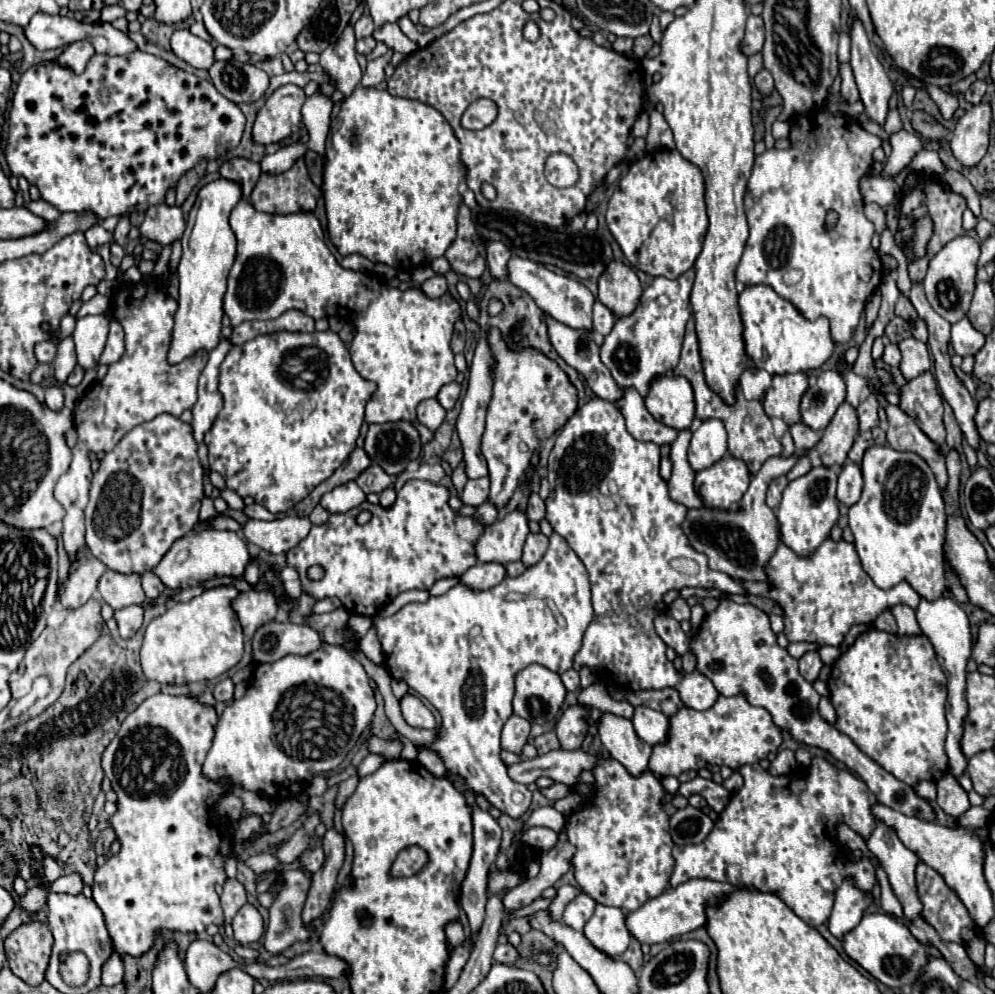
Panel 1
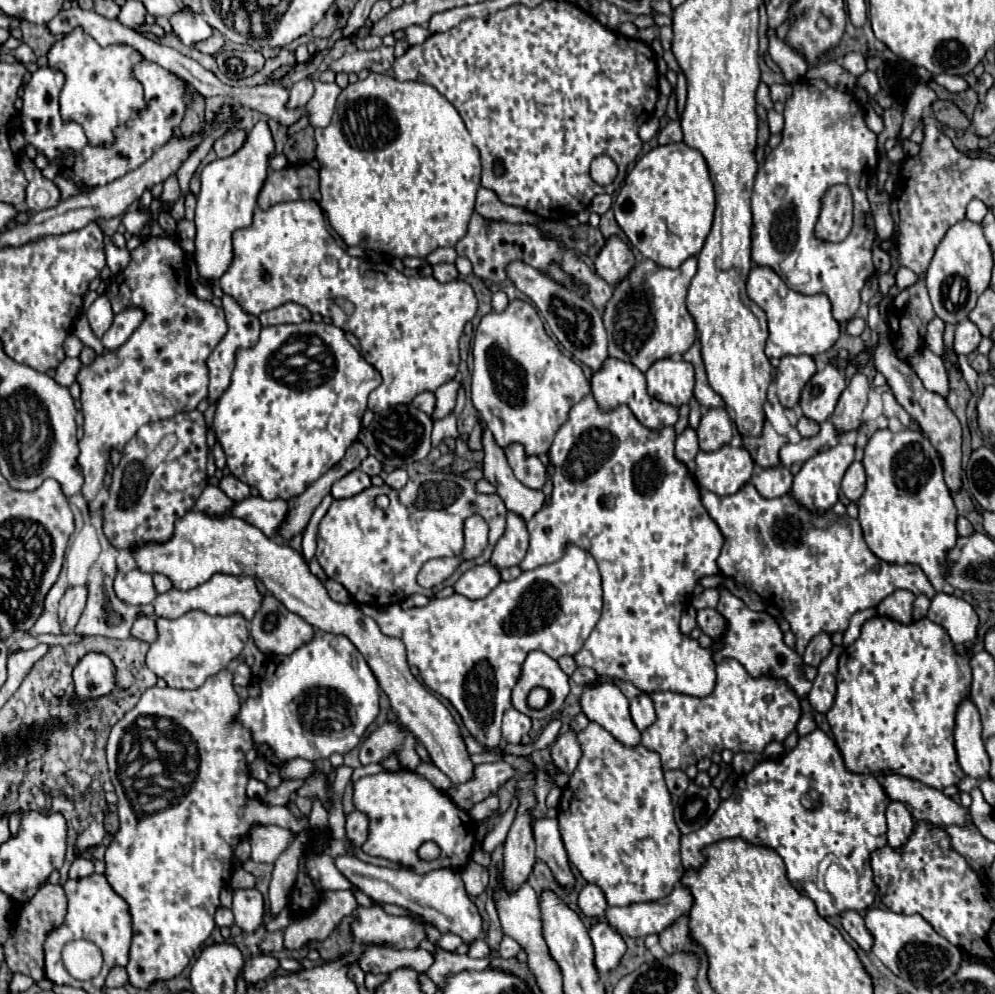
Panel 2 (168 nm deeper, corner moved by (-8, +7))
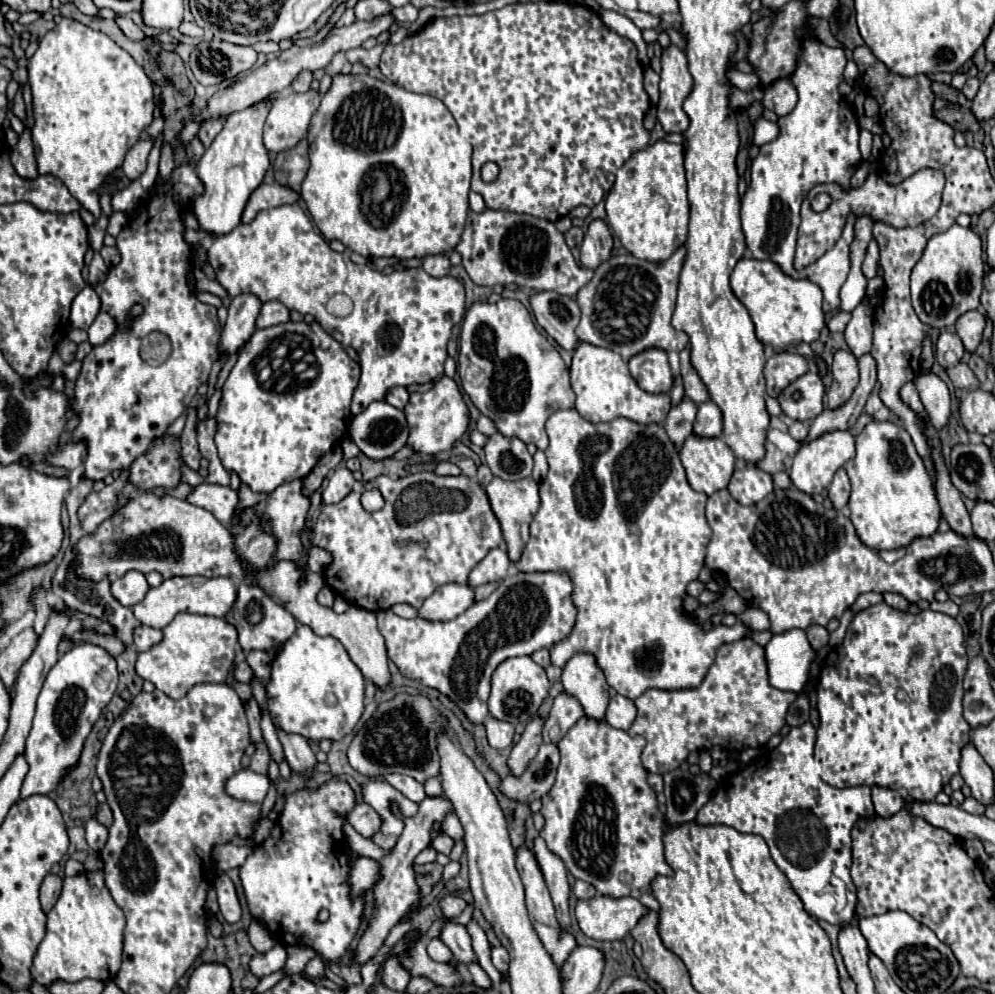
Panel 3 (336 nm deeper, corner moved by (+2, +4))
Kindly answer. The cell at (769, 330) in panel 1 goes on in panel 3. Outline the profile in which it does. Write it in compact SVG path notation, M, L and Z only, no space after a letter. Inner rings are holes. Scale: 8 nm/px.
M743 257L733 273L731 273L731 289L735 293L735 297L747 307L753 323L755 323L755 333L757 339L763 345L771 345L777 351L787 351L787 349L795 349L799 343L813 343L819 339L823 327L825 327L825 313L821 309L821 289L807 281L807 279L791 279L789 275L785 275L775 263L771 261L757 261L757 259L747 259Z

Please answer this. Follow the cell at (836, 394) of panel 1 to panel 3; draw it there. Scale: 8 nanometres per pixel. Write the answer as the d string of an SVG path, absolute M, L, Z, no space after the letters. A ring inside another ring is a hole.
M809 371L793 381L789 387L785 387L777 401L787 417L797 421L809 421L823 411L823 395L825 385L819 373Z

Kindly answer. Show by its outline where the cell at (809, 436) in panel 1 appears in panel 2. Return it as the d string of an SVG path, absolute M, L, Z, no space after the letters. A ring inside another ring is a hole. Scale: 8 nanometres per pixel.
M801 416L799 422L797 422L797 430L801 432L803 438L809 438L809 436L815 436L819 432L819 424L815 420L809 420L809 418Z

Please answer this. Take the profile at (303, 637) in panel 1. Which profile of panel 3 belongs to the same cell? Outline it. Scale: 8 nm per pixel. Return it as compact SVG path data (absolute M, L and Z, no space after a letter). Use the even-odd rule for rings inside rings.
M249 583L239 585L237 601L235 601L233 609L227 613L225 619L237 629L239 645L245 653L255 651L255 649L259 649L259 651L275 649L275 647L283 645L297 629L295 617L283 605L279 605L275 599L271 599L261 587L249 585Z

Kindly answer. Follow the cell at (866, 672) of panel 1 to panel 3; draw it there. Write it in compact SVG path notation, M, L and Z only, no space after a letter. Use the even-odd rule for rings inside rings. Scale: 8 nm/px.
M877 603L869 609L859 611L851 625L847 627L847 635L843 643L829 651L821 665L821 675L817 681L817 711L819 711L819 729L817 729L817 743L815 743L815 767L821 769L821 779L833 787L855 787L855 785L879 785L887 789L895 789L899 793L907 793L909 797L919 797L919 801L933 801L939 791L943 791L945 785L949 785L951 777L959 773L959 751L965 743L969 743L969 725L963 719L961 701L963 701L963 675L967 669L967 653L965 653L965 641L963 641L963 629L961 625L945 615L935 613L931 609L921 611L919 615L901 613L891 609L887 603Z

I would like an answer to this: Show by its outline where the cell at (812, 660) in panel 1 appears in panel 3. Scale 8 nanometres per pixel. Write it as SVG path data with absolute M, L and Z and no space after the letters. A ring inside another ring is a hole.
M811 625L809 629L805 629L805 633L807 633L807 637L809 637L809 645L811 645L815 651L819 651L821 647L825 647L827 641L829 641L829 633L827 633L827 629L821 627L821 625Z

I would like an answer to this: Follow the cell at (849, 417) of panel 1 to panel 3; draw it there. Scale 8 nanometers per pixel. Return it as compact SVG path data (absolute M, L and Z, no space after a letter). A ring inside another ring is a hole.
M837 351L833 361L833 385L827 391L827 409L837 409L853 395L859 381L857 359L849 351Z

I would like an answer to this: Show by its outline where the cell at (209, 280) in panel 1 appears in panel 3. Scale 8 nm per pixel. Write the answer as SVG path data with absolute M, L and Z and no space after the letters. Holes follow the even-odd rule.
M261 101L253 107L237 111L225 119L223 131L215 137L211 147L197 163L197 177L203 183L203 193L193 199L193 213L199 221L199 229L211 235L225 235L241 223L243 209L249 195L261 185L269 167L269 153L263 145L263 125L269 111L269 103Z

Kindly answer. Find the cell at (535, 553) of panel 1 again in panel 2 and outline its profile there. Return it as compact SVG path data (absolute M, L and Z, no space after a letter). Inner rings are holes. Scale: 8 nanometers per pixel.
M591 394L577 402L569 410L569 418L559 428L549 450L555 468L551 502L543 504L527 522L529 548L519 568L527 572L541 564L557 562L565 554L567 544L587 550L601 572L603 610L591 636L573 656L575 664L587 666L603 678L631 682L643 692L671 690L701 698L711 694L715 686L717 674L713 654L721 644L713 642L709 648L703 648L697 640L679 630L679 618L697 582L703 576L719 572L717 556L721 552L721 530L701 504L699 486L691 478L689 468L675 458L675 436L673 426L661 430L645 428L627 406L601 412Z

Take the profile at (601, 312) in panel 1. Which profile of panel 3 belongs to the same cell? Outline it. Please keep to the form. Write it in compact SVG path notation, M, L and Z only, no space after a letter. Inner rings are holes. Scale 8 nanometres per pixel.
M487 209L483 213L469 211L463 237L455 245L455 251L463 257L463 267L465 267L467 275L471 277L471 281L477 283L477 285L493 287L493 285L511 285L511 283L515 283L521 289L535 289L535 291L551 289L551 291L557 291L559 295L575 297L577 289L585 287L593 277L591 269L579 267L575 263L573 253L571 253L571 249L567 247L567 243L563 239L563 233L559 233L551 221L537 219L537 217L531 217L531 215L517 215L517 213L493 211L493 209Z

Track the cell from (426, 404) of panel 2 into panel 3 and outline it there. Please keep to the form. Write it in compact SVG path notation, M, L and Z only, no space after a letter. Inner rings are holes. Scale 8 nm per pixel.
M395 387L389 391L387 399L385 399L389 405L397 407L397 409L403 409L407 403L409 403L409 391L405 387Z

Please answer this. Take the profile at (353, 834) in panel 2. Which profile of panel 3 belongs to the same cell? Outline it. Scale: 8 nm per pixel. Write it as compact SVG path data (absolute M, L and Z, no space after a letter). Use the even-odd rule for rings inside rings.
M367 803L355 805L347 819L353 825L353 829L363 837L373 837L381 827L381 817Z

